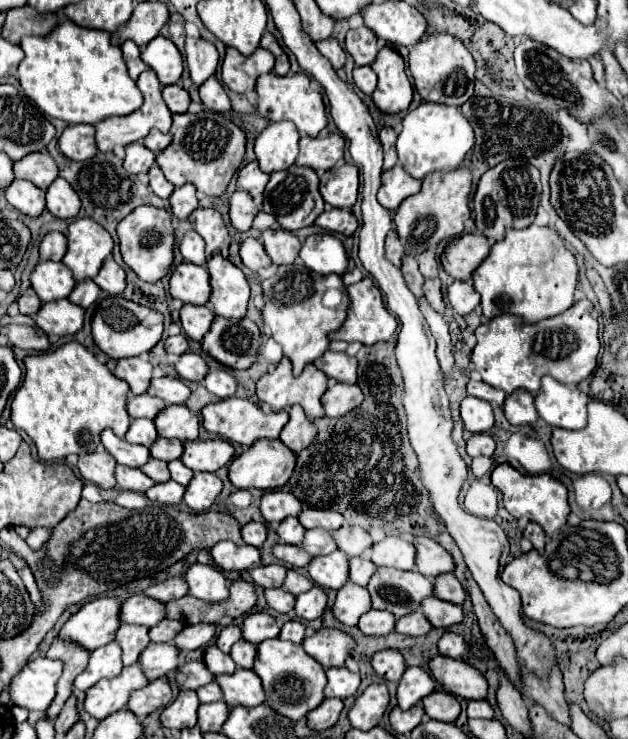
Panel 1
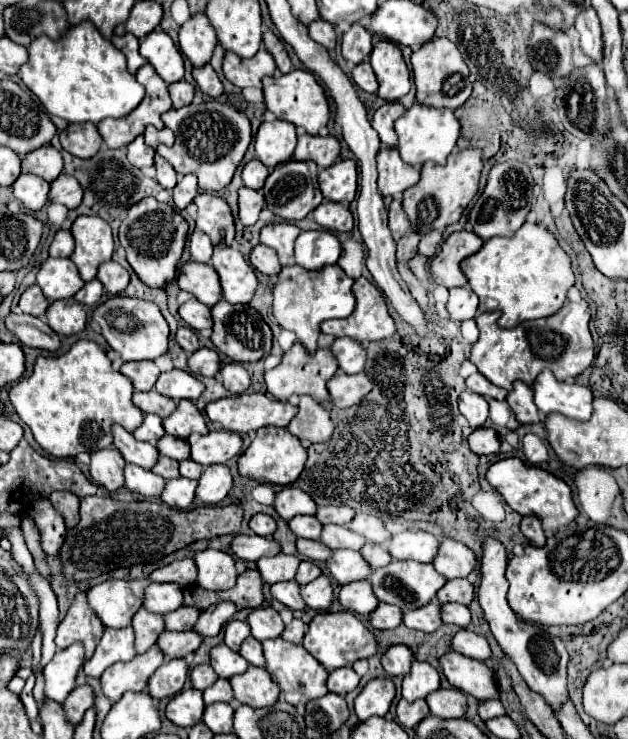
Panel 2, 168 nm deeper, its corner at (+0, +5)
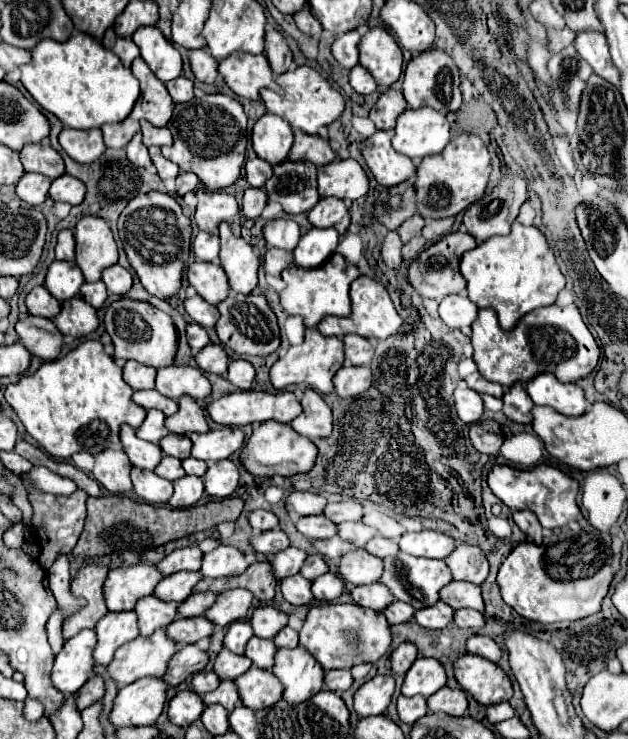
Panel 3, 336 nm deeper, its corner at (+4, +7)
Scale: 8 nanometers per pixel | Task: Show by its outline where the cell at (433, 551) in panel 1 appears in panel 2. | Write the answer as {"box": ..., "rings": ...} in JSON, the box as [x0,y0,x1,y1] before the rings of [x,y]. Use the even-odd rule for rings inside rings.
{"box":[433,539,477,579],"rings":[[[447,539],[441,543],[433,565],[447,579],[457,579],[457,577],[467,577],[475,571],[477,557],[467,545]]]}

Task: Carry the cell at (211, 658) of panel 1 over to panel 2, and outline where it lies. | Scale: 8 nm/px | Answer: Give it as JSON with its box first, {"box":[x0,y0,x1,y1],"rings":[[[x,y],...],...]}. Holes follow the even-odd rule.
{"box":[211,645,249,679],"rings":[[[217,645],[211,649],[211,667],[219,677],[231,679],[233,675],[245,673],[245,669],[249,667],[249,661],[243,659],[239,653],[231,651],[229,647]]]}

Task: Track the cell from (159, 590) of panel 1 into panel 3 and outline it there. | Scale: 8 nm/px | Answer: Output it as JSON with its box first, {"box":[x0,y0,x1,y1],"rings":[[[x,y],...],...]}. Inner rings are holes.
{"box":[157,547,201,575],"rings":[[[185,547],[169,553],[157,563],[157,569],[163,575],[173,575],[177,571],[199,571],[201,567],[201,551],[199,547]]]}

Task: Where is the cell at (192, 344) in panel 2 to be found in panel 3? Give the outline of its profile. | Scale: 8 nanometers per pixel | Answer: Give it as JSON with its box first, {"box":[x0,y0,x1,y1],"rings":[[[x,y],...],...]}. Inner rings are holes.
{"box":[187,323,209,353],"rings":[[[189,323],[187,325],[187,343],[191,347],[191,353],[199,353],[201,347],[205,347],[209,343],[209,337],[205,333],[205,329],[201,329],[201,325],[195,325],[195,323]]]}

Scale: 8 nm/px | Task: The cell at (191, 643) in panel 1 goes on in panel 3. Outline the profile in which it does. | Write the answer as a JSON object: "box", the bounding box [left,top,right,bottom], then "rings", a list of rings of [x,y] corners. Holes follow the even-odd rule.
{"box":[205,589,253,627],"rings":[[[233,589],[227,593],[219,593],[213,607],[205,611],[205,617],[219,627],[227,627],[237,619],[243,619],[253,605],[253,595],[245,589]]]}

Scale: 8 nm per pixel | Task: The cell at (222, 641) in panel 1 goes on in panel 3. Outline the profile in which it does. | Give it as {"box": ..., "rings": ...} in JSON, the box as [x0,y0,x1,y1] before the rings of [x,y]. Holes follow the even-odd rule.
{"box":[225,621,253,655],"rings":[[[235,621],[229,625],[225,635],[225,647],[237,655],[243,655],[247,641],[253,637],[253,629],[249,621]]]}

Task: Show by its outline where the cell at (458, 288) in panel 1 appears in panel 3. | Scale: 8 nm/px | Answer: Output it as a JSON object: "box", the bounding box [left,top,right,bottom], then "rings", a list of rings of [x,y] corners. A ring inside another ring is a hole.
{"box":[439,293,479,331],"rings":[[[465,293],[447,295],[439,303],[439,315],[441,315],[441,319],[450,328],[459,329],[460,331],[464,327],[471,327],[471,321],[475,321],[477,311],[479,311],[477,305],[473,305]]]}

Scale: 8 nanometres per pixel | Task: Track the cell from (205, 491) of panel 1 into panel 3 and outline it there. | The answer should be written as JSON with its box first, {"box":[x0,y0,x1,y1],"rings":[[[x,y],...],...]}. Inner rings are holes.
{"box":[203,459,239,499],"rings":[[[229,459],[211,463],[207,467],[207,473],[203,475],[205,493],[209,497],[217,497],[217,499],[229,497],[235,491],[237,481],[239,481],[239,471],[237,471],[235,463],[231,463]]]}

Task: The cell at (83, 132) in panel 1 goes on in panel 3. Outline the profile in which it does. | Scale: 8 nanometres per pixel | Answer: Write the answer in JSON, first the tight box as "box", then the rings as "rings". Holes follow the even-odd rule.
{"box":[59,127,105,163],"rings":[[[65,127],[59,133],[59,143],[65,149],[65,153],[79,163],[93,163],[105,151],[101,129],[81,131],[81,129]]]}

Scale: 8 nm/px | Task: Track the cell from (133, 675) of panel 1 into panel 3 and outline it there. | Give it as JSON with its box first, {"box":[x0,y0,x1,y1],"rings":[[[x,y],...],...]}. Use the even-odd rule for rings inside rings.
{"box":[107,629,177,687],"rings":[[[159,629],[151,637],[137,637],[117,649],[107,671],[117,687],[125,687],[143,677],[163,677],[167,663],[177,651],[177,645]]]}

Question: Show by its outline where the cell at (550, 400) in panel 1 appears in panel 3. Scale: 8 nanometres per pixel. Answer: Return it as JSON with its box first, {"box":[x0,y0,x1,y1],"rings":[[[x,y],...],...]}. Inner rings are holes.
{"box":[527,373,587,417],"rings":[[[541,373],[533,377],[527,385],[527,393],[535,405],[547,405],[555,411],[577,417],[585,413],[587,401],[583,389],[575,383],[561,383],[553,373]]]}

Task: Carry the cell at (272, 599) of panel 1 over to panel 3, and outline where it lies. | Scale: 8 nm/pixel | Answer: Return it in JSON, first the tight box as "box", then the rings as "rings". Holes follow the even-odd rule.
{"box":[281,575,313,605],"rings":[[[291,575],[291,577],[285,577],[281,581],[281,593],[283,593],[283,599],[289,601],[291,605],[307,605],[313,595],[311,595],[311,589],[309,589],[311,581],[303,579],[301,575]]]}

